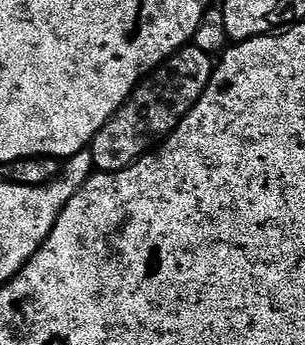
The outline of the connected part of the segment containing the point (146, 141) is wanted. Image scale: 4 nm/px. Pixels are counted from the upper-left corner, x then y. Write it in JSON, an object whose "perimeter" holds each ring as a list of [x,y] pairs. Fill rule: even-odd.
{"perimeter":[[[185,46],[178,49],[164,63],[152,69],[137,84],[136,89],[128,95],[124,105],[108,119],[106,126],[102,126],[102,130],[98,130],[98,134],[90,145],[92,167],[96,172],[117,172],[120,168],[129,168],[134,161],[145,155],[157,141],[167,136],[180,123],[180,119],[195,106],[198,98],[204,93],[204,87],[210,82],[214,60],[211,60],[202,49],[192,47]]]}

